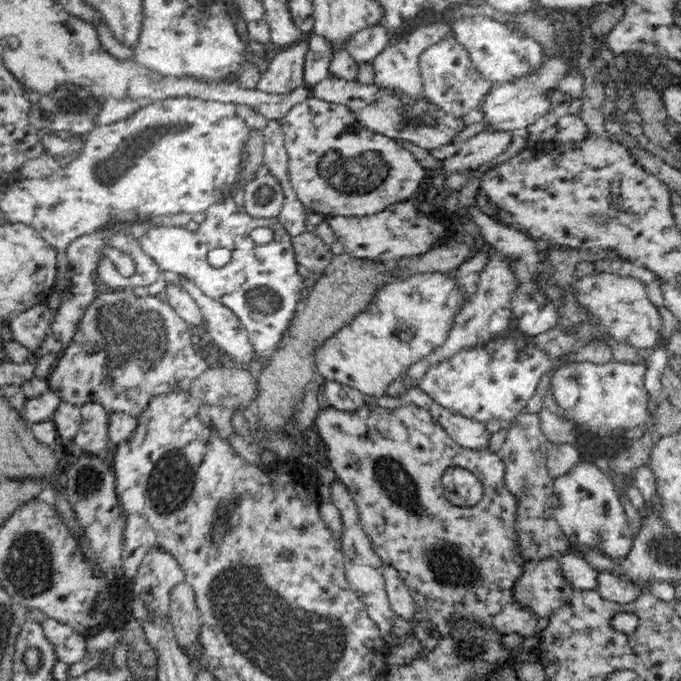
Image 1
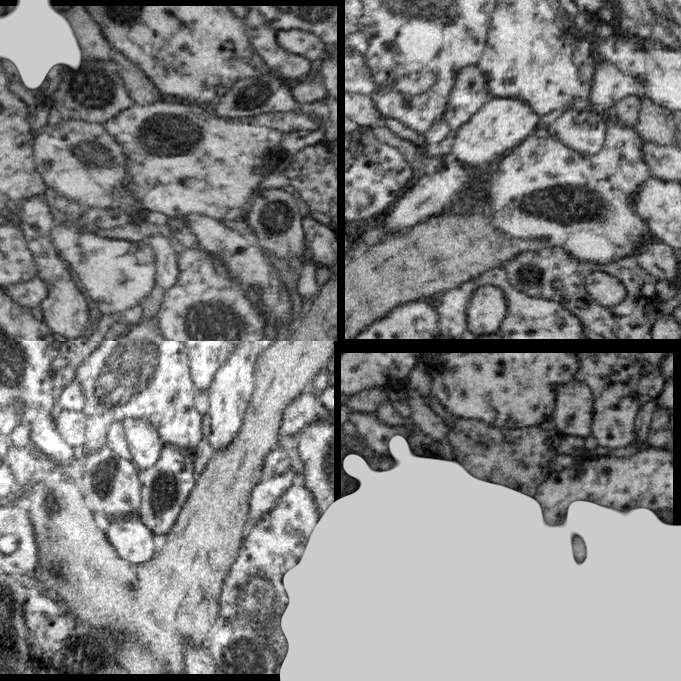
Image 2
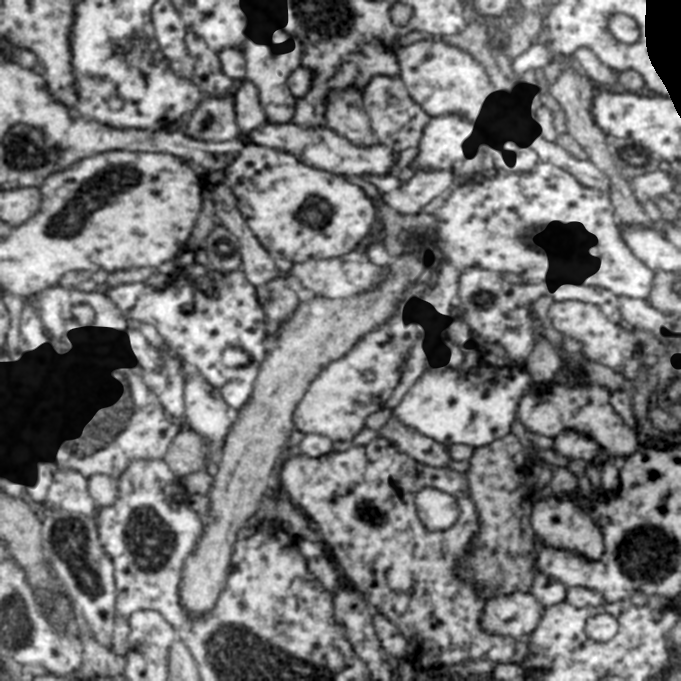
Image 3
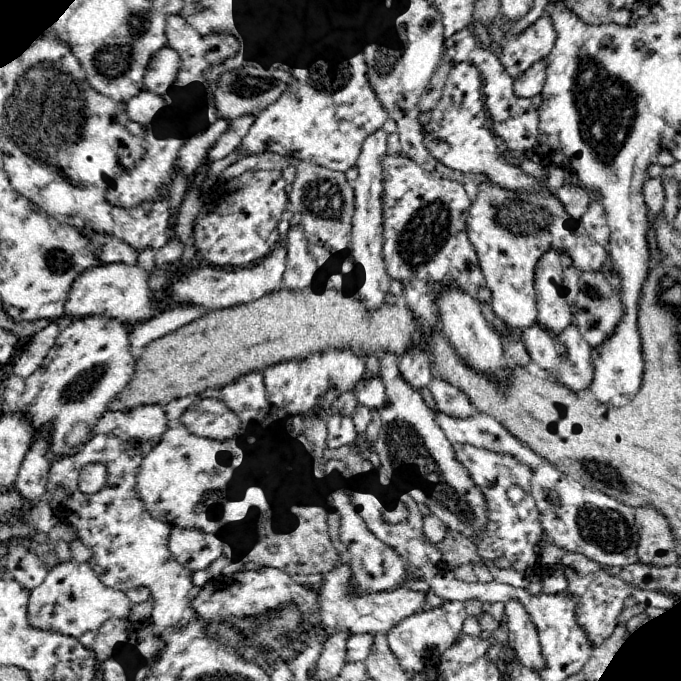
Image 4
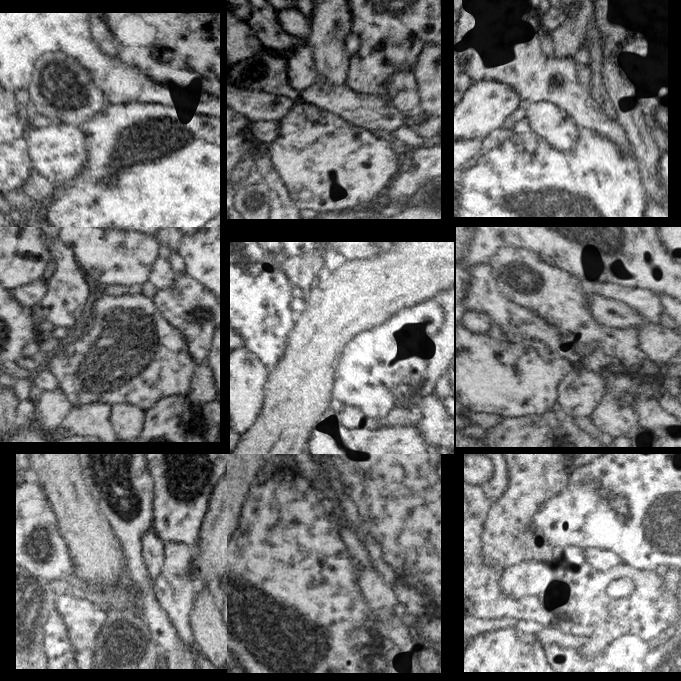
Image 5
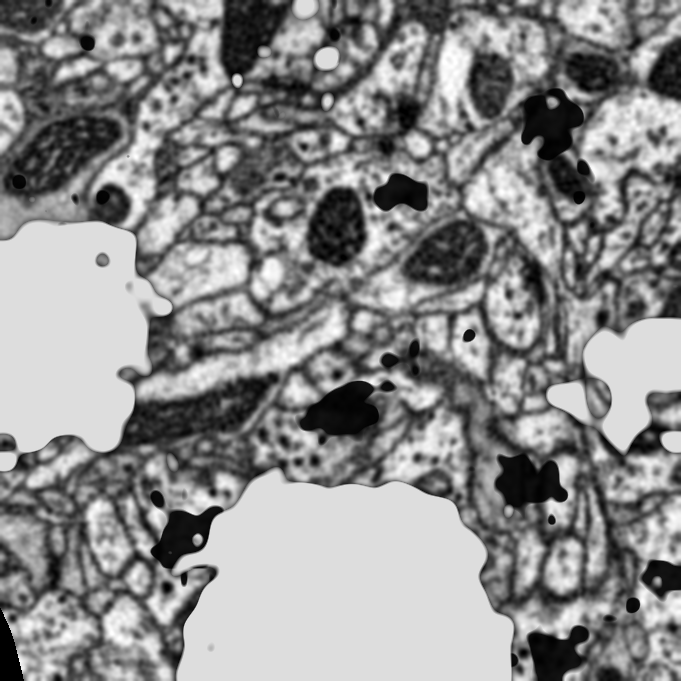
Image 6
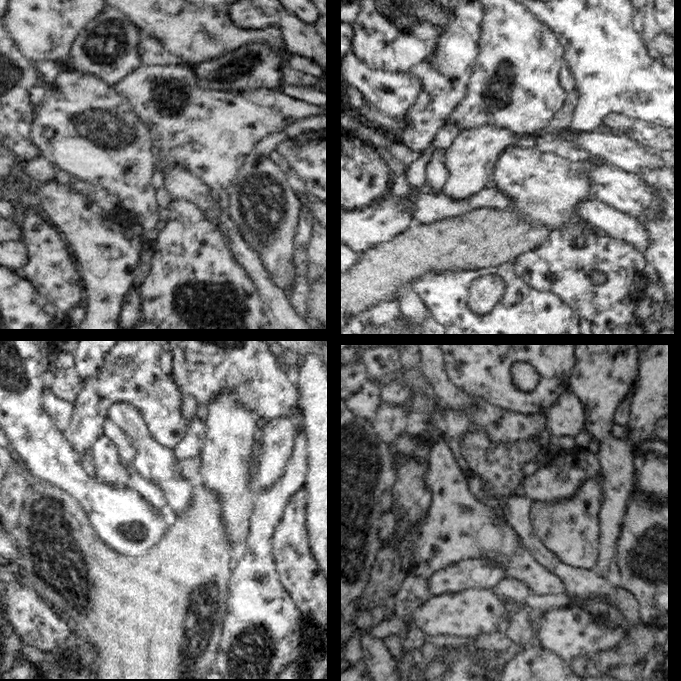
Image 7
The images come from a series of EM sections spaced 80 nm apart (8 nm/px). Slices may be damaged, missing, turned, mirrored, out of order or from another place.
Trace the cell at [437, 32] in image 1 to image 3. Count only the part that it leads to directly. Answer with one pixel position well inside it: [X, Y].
[345, 114]

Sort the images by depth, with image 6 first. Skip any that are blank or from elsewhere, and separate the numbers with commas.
6, 7, 4, 2, 5, 3, 1

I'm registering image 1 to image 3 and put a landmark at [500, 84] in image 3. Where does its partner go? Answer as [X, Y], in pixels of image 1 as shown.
[567, 64]

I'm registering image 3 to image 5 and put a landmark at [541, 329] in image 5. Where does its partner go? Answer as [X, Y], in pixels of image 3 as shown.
[504, 347]

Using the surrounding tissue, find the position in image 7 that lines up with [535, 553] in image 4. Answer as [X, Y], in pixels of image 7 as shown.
[319, 628]

